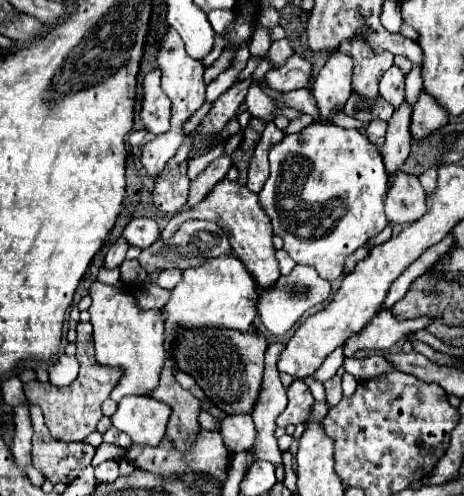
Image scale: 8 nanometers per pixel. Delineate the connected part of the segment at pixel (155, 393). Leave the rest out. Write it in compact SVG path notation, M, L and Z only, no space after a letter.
M164 365L162 373L160 373L160 383L156 389L152 389L152 393L146 393L166 405L172 407L172 415L168 421L168 439L172 439L172 443L176 445L176 449L184 451L190 449L194 443L194 437L200 429L198 423L198 413L200 413L200 401L190 393L184 391L176 379L174 379L174 367L172 365Z

